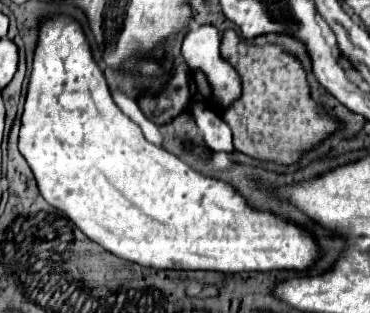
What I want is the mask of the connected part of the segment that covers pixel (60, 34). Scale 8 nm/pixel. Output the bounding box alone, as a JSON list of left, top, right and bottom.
[19,16,319,272]

